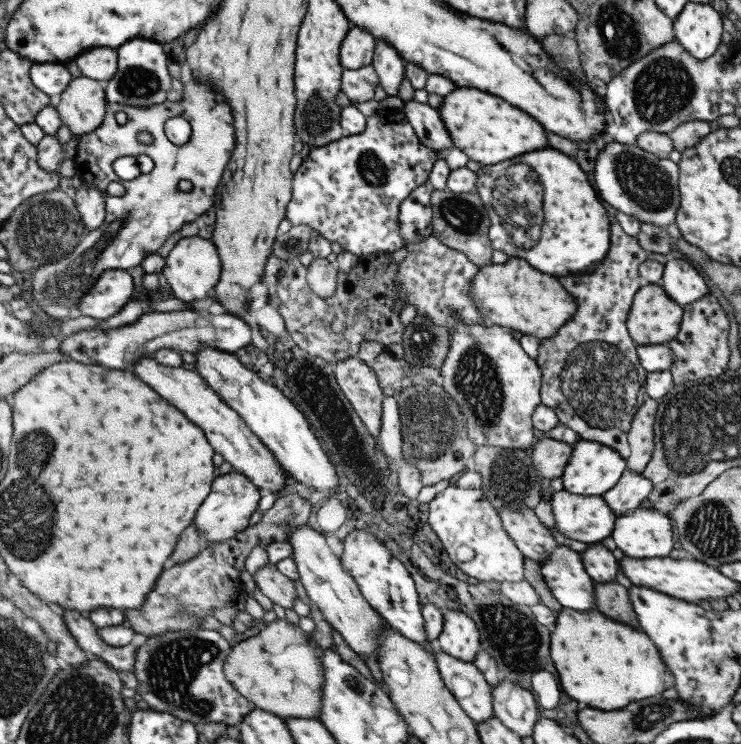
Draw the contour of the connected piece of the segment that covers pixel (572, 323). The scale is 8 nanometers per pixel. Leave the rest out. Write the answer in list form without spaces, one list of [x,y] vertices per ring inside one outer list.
[[[609,216],[609,242],[609,250],[607,250],[605,258],[597,264],[595,270],[590,274],[558,277],[559,284],[561,284],[566,292],[574,299],[576,306],[575,314],[573,314],[573,318],[570,318],[567,322],[563,322],[563,326],[559,326],[559,330],[557,330],[557,334],[555,334],[555,336],[539,340],[535,362],[537,363],[537,366],[539,366],[539,370],[541,372],[540,403],[551,408],[551,410],[555,413],[555,416],[559,419],[559,423],[571,428],[571,430],[574,430],[580,439],[583,439],[584,441],[598,442],[600,445],[608,446],[611,450],[615,450],[616,453],[619,453],[621,458],[626,459],[630,453],[628,442],[626,441],[626,434],[629,430],[635,411],[639,408],[643,398],[646,396],[643,388],[646,379],[646,372],[639,364],[636,356],[637,344],[635,344],[633,339],[631,339],[628,335],[625,320],[635,292],[639,288],[639,264],[647,258],[647,252],[639,246],[635,237],[627,236],[627,234],[621,230],[621,227],[617,224],[614,216]]]

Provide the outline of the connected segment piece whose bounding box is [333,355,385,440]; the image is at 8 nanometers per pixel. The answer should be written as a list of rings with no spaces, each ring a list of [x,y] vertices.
[[[355,355],[334,363],[335,382],[353,410],[377,439],[381,418],[381,402],[385,398],[378,380],[369,366]]]

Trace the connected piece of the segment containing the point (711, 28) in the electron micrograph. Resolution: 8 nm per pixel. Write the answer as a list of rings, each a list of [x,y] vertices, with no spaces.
[[[687,1],[672,22],[676,42],[695,59],[710,58],[720,44],[722,18],[707,3]]]

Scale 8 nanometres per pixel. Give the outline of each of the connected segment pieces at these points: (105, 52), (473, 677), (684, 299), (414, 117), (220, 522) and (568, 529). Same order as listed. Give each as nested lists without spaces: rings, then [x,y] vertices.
[[[95,48],[85,51],[73,60],[83,77],[107,83],[117,70],[116,52],[111,48]]]
[[[433,647],[434,661],[439,676],[451,691],[463,712],[476,724],[483,724],[493,716],[491,686],[471,662],[457,660]]]
[[[667,257],[659,285],[667,297],[681,307],[709,293],[707,279],[695,270],[692,262],[676,257]]]
[[[415,100],[403,102],[402,112],[407,122],[412,126],[415,136],[427,149],[439,152],[449,152],[451,137],[439,117],[437,110],[427,103],[419,103]]]
[[[233,470],[223,475],[219,474],[219,478],[215,478],[211,484],[209,496],[203,500],[203,504],[195,512],[193,524],[197,526],[196,532],[201,545],[226,542],[244,530],[248,526],[249,517],[258,508],[260,496],[261,490],[242,474]]]
[[[560,490],[553,492],[549,501],[553,519],[555,519],[555,528],[561,535],[571,540],[587,545],[600,543],[604,538],[609,537],[614,530],[615,514],[609,509],[603,498],[570,494],[565,490]]]

